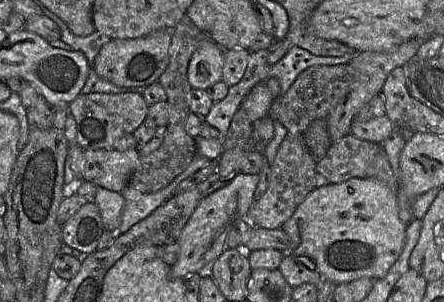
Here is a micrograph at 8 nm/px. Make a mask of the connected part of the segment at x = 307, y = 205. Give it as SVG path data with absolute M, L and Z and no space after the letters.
M364 177L316 187L280 228L290 239L286 253L312 260L321 277L337 285L362 278L384 278L402 251L407 225L400 218L396 192L378 179Z

